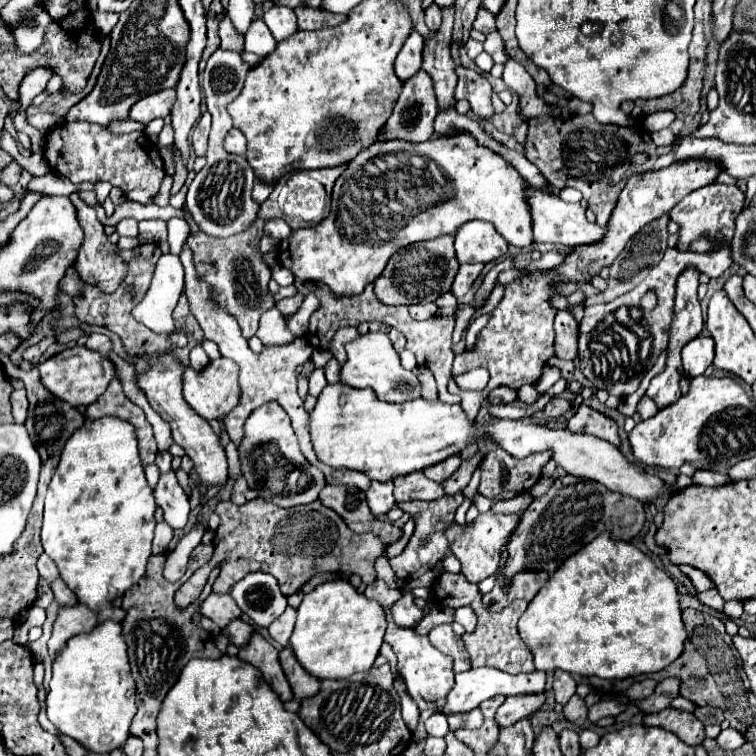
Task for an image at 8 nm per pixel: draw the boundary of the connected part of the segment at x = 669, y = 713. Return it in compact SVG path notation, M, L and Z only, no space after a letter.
M665 708L665 710L657 712L657 714L647 714L643 718L643 724L669 730L689 746L699 746L705 740L705 726L701 724L701 720L697 720L689 712Z

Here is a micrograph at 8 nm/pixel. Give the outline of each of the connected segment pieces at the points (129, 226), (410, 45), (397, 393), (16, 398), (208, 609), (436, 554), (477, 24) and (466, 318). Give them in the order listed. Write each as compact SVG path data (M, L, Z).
M125 218L117 224L117 234L119 236L137 236L139 230L137 230L137 220L135 218Z
M411 32L411 36L403 44L395 60L395 74L399 76L399 80L409 80L411 76L415 76L421 70L423 46L425 46L423 36L419 32Z
M383 332L361 334L345 346L347 362L341 366L339 382L351 388L371 388L383 402L407 402L421 396L421 384L417 376L401 366L399 354L391 346L391 340Z
M13 390L11 394L11 406L13 406L13 418L17 424L25 424L27 420L27 408L29 408L29 402L27 402L27 396L25 396L25 390Z
M211 594L207 602L203 602L201 610L203 610L203 616L211 618L219 628L227 628L229 622L243 616L241 608L229 594Z
M463 494L443 496L443 500L439 498L439 500L433 500L433 502L421 502L421 500L397 502L397 506L415 520L415 532L413 532L409 544L405 546L405 550L399 556L391 558L391 568L397 574L397 578L403 578L403 580L419 578L425 572L429 572L443 558L443 554L447 550L445 528L455 522L455 512L461 506L461 502L463 502Z
M480 7L477 16L472 24L472 28L483 32L483 34L491 34L495 30L495 16L486 9Z
M459 304L457 306L457 324L455 324L455 330L453 330L453 344L461 342L463 332L467 330L471 320L473 320L473 310L469 306L465 306L465 304Z

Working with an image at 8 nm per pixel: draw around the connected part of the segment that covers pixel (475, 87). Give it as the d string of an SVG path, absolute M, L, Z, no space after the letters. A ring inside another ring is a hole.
M457 66L457 90L455 90L455 98L457 100L469 100L471 110L479 116L479 118L489 118L493 114L493 106L491 106L491 84L487 82L485 76L481 76L479 72L471 70L471 68L463 68Z

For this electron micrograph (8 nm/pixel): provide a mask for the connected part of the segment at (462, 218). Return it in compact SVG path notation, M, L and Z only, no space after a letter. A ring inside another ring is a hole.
M471 134L431 138L423 144L379 140L367 150L363 150L363 154L359 154L359 158L355 158L355 162L351 162L345 168L345 172L337 178L331 196L329 216L321 220L317 226L295 230L291 232L289 238L281 240L279 260L301 280L323 282L335 294L353 296L363 292L367 284L375 282L375 278L383 272L387 260L397 250L415 242L435 240L443 234L453 236L457 234L459 226L471 220L491 222L509 244L529 248L533 244L533 228L531 228L533 222L531 222L531 206L525 194L527 186L529 182L509 162L505 162L499 154L491 152L489 148L479 146L475 138L471 138Z

